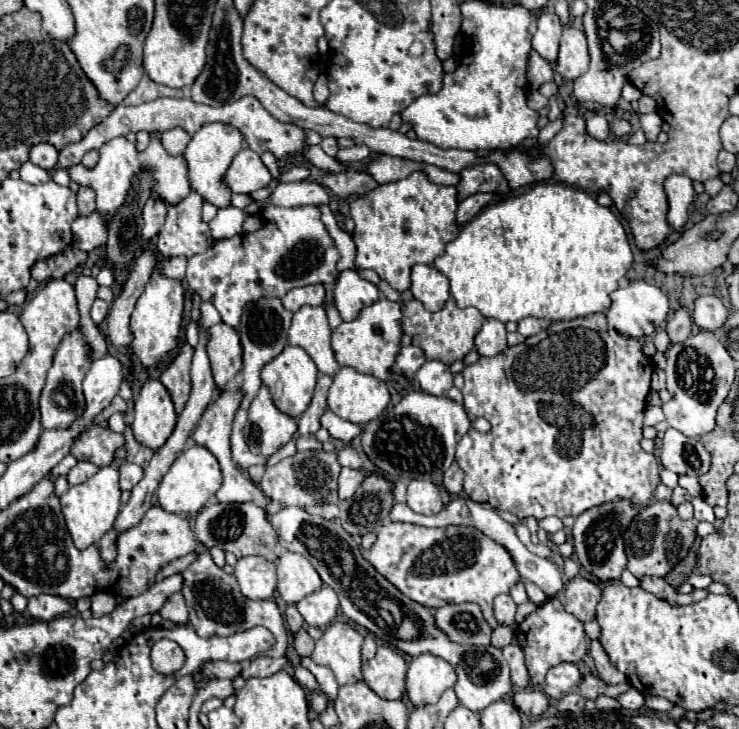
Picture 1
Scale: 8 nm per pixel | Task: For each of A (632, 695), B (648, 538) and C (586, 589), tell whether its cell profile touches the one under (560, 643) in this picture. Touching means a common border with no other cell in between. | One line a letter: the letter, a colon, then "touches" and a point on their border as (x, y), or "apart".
A: apart
B: apart
C: touches (570, 613)

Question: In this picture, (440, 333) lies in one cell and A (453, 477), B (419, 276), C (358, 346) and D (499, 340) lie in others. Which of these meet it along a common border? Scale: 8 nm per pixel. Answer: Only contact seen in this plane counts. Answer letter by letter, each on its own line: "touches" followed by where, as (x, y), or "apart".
A: apart
B: touches (424, 305)
C: touches (399, 319)
D: touches (477, 332)

